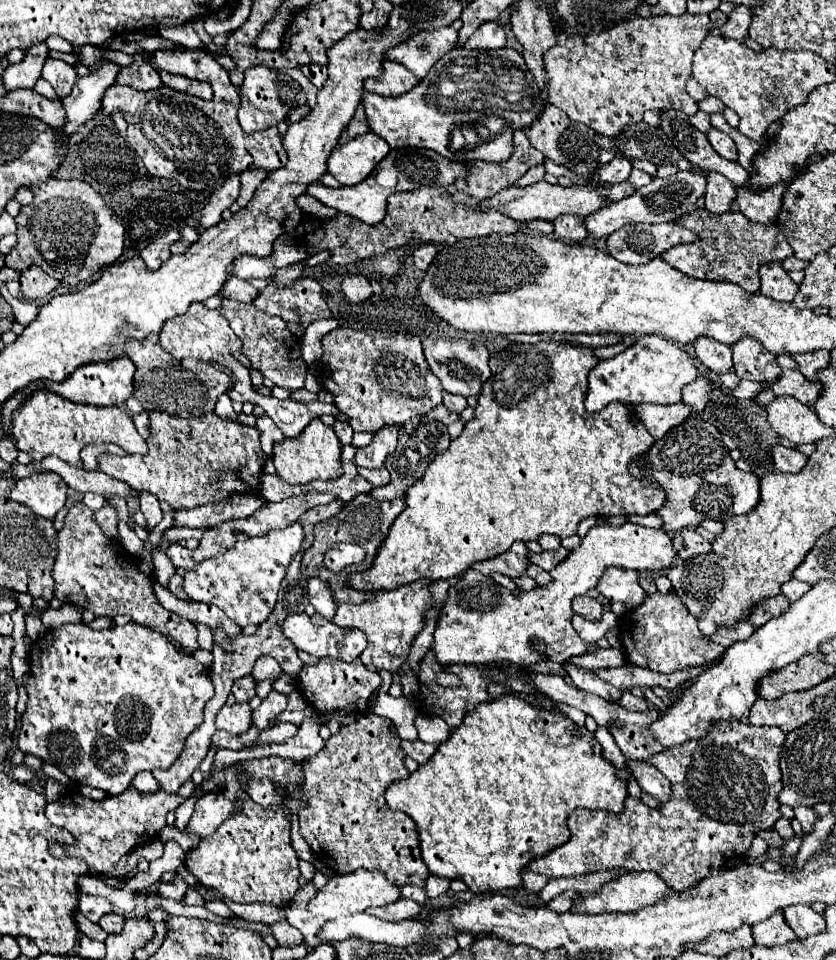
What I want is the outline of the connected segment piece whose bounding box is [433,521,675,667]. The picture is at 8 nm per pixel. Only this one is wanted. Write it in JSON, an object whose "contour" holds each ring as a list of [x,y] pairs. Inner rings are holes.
{"contour":[[[627,521],[621,527],[603,523],[589,529],[581,545],[573,549],[557,569],[549,571],[553,581],[533,591],[513,593],[475,569],[469,569],[459,583],[449,589],[449,597],[439,615],[433,641],[437,663],[445,667],[455,663],[487,665],[511,661],[529,667],[541,659],[565,663],[575,655],[583,655],[587,643],[571,625],[571,599],[595,589],[607,567],[655,571],[667,569],[673,557],[673,541],[665,531],[645,529]]]}

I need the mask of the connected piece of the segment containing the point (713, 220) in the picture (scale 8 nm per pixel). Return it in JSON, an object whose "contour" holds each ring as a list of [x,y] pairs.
{"contour":[[[695,209],[693,213],[681,217],[681,223],[695,233],[701,233],[701,241],[697,245],[675,245],[669,249],[663,259],[679,269],[681,273],[695,277],[695,279],[709,279],[709,281],[729,281],[743,287],[749,293],[757,293],[759,283],[759,265],[765,261],[783,261],[793,255],[791,245],[787,243],[781,229],[775,223],[761,225],[745,219],[741,213],[723,213],[711,215],[705,209]]]}

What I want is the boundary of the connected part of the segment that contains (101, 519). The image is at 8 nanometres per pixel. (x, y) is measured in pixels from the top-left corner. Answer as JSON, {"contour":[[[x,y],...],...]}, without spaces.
{"contour":[[[109,503],[101,511],[95,511],[95,521],[107,537],[111,537],[111,539],[117,537],[117,515]]]}

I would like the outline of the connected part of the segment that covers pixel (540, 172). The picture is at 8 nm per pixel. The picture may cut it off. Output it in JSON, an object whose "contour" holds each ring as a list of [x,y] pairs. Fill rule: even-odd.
{"contour":[[[535,165],[533,169],[529,169],[529,171],[525,173],[525,177],[521,177],[521,181],[517,181],[517,185],[521,185],[521,187],[533,185],[533,183],[537,183],[537,181],[543,181],[543,177],[545,177],[545,167],[543,167],[543,165]]]}

